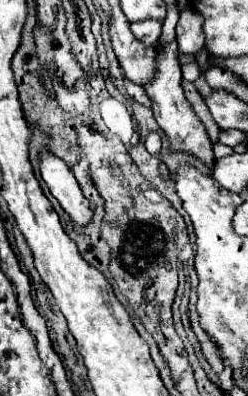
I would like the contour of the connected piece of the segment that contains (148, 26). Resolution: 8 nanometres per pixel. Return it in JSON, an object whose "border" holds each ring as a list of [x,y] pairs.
{"border":[[[148,18],[148,20],[134,22],[130,28],[132,28],[132,34],[140,42],[144,42],[146,46],[154,46],[158,42],[158,36],[160,36],[160,30],[162,30],[162,20]]]}

